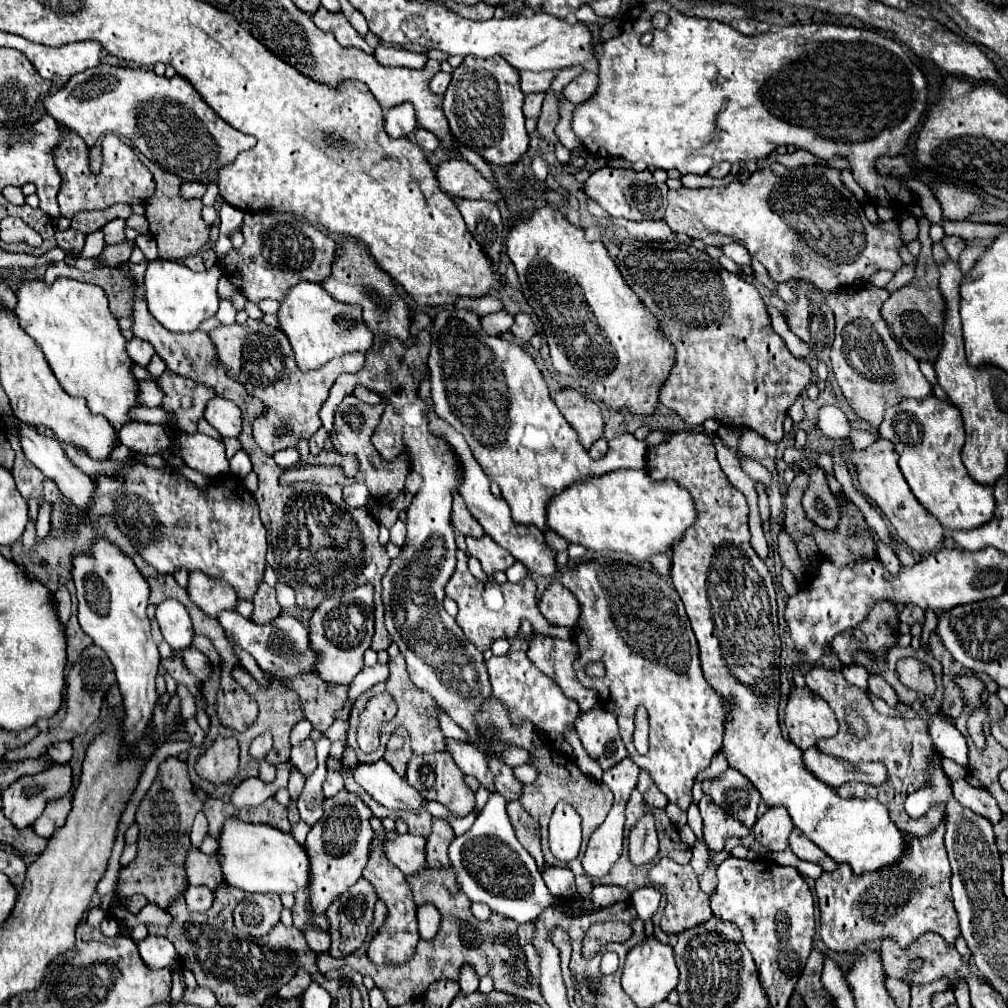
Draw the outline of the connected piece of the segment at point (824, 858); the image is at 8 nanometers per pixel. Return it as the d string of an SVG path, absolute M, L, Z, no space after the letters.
M794 829L790 835L790 849L794 851L794 855L802 861L810 861L810 863L818 863L824 871L834 871L838 867L838 863L834 859L830 859L816 843L812 843L806 835L802 835L802 831Z

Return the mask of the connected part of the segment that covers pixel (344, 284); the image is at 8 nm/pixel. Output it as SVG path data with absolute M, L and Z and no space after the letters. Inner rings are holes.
M348 239L342 247L340 259L332 265L330 277L320 283L336 301L342 303L358 303L362 305L362 315L370 331L374 333L374 347L366 353L366 363L362 371L350 375L344 373L336 379L330 389L328 401L320 409L322 425L332 431L332 417L340 401L350 395L358 385L364 385L384 399L388 399L386 411L378 429L372 435L372 445L376 451L392 461L402 451L408 451L410 465L416 473L422 475L424 483L420 491L414 495L410 507L406 509L406 541L392 565L388 567L386 575L382 577L382 599L386 605L386 629L392 641L400 647L400 653L406 659L408 673L412 683L418 689L426 689L436 705L452 719L458 727L462 727L470 741L478 745L486 757L488 767L494 775L494 785L506 801L520 799L524 783L514 777L514 769L502 761L502 757L492 749L494 739L486 739L482 731L478 731L478 723L474 723L474 715L478 715L478 707L486 699L492 697L492 687L486 671L486 661L482 653L466 641L466 635L456 625L456 621L444 611L444 587L454 573L456 567L456 543L454 533L450 527L450 505L452 505L452 491L460 481L460 463L452 451L452 447L442 439L430 433L428 429L428 409L418 397L418 385L426 371L426 359L430 353L430 333L420 331L416 339L410 339L410 317L408 305L402 297L394 291L392 279L384 273L370 253L366 251L364 243L356 239ZM364 289L376 289L384 305L378 307L376 301L370 301L364 295Z

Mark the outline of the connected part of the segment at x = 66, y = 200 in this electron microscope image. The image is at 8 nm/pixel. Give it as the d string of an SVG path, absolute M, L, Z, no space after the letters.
M60 125L62 141L54 147L54 165L62 177L58 191L58 205L62 217L74 217L78 211L90 209L106 209L114 203L144 203L154 193L154 177L140 163L134 149L122 143L116 135L106 135L102 141L102 169L100 173L92 173L88 167L88 147L74 131Z

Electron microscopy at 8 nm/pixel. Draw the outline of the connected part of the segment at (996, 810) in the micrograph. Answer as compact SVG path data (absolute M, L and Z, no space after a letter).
M958 779L952 781L952 793L962 807L972 809L974 813L986 817L990 823L998 823L1002 819L1002 811L996 799L986 789L976 789L966 779Z

